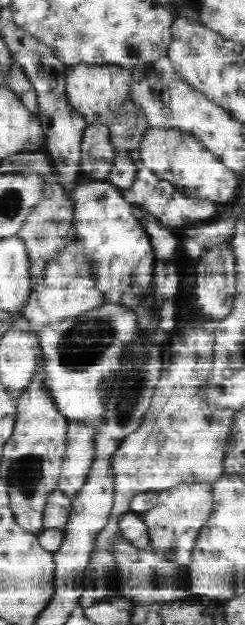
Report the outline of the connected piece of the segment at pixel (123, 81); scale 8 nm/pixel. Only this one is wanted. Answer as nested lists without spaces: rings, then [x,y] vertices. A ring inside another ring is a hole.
[[[98,63],[94,65],[76,64],[66,69],[66,94],[72,107],[79,111],[87,125],[103,125],[114,117],[114,113],[129,98],[134,85],[132,69],[116,63]]]

